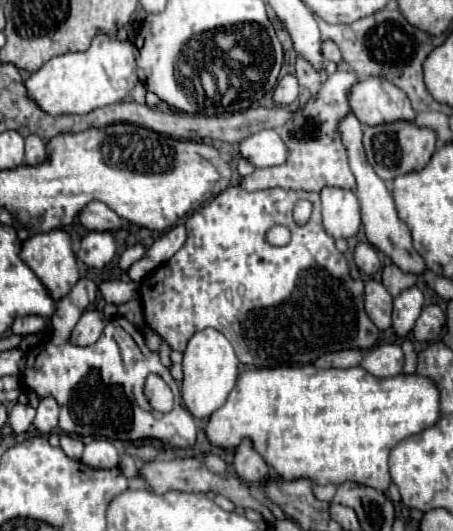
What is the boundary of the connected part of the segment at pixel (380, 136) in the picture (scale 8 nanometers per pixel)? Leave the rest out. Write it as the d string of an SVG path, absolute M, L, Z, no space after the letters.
M412 121L374 125L364 129L364 149L368 163L378 173L378 177L384 181L392 181L394 177L420 169L422 165L426 165L426 161L430 161L436 149L436 131L432 127L420 127Z

